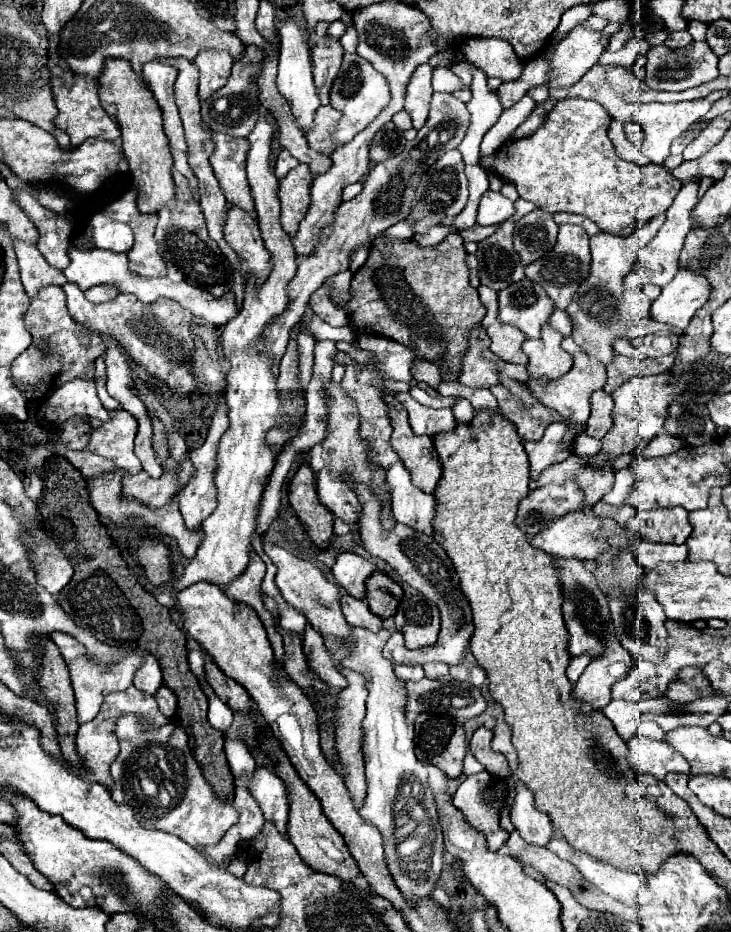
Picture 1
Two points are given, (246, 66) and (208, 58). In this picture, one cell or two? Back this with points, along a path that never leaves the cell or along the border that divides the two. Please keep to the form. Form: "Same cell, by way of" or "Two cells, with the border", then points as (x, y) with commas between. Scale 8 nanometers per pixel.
Two cells, with the border (201, 99), (209, 98), (213, 93), (216, 93), (220, 88), (223, 88), (226, 85), (226, 82), (230, 77), (231, 69), (234, 65), (235, 59)

